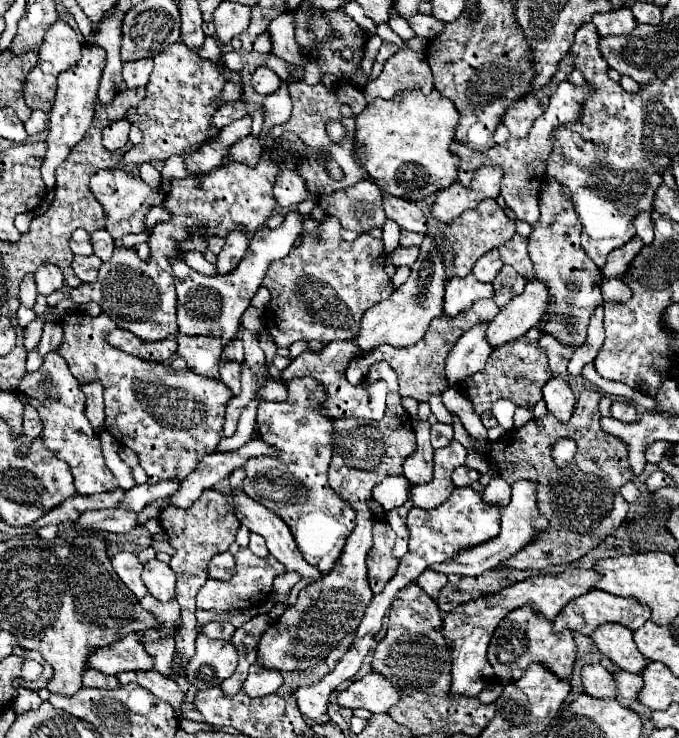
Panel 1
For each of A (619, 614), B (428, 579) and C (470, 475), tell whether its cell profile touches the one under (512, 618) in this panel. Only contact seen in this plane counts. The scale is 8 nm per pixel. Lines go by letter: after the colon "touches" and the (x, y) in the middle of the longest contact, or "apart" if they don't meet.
A: touches (561, 631)
B: apart
C: apart

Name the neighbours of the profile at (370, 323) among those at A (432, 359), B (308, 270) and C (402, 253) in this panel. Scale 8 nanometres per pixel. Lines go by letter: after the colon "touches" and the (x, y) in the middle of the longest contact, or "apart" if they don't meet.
A: touches (403, 345)
B: touches (367, 310)
C: touches (416, 258)

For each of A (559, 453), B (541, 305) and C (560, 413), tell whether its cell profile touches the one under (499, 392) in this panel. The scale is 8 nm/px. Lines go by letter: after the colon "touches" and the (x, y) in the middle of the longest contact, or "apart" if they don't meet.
A: apart
B: touches (517, 338)
C: touches (543, 386)

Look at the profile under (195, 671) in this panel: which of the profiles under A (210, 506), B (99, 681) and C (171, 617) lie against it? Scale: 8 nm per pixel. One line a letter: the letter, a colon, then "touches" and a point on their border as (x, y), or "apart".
A: touches (187, 665)
B: apart
C: apart

